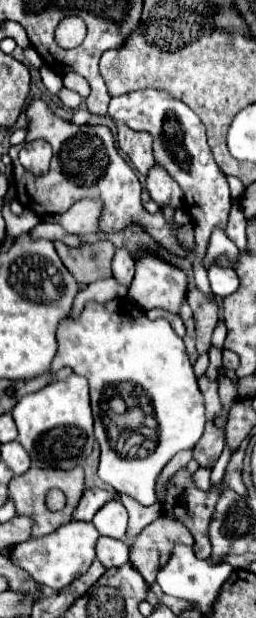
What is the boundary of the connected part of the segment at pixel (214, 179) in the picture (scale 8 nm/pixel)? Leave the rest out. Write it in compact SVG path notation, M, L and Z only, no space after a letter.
M138 90L138 92L128 92L122 96L116 96L110 100L108 114L114 120L124 122L132 130L144 130L154 136L154 158L158 164L162 164L170 176L180 184L184 192L184 212L188 212L190 220L194 222L194 236L196 236L196 246L194 246L194 278L196 286L202 288L204 294L210 294L210 284L206 278L206 268L204 268L204 256L208 248L208 240L214 228L226 230L228 224L228 214L232 208L232 198L230 198L230 188L226 182L226 176L214 162L210 154L210 146L206 140L206 128L202 126L200 118L180 100L172 98L164 90Z

